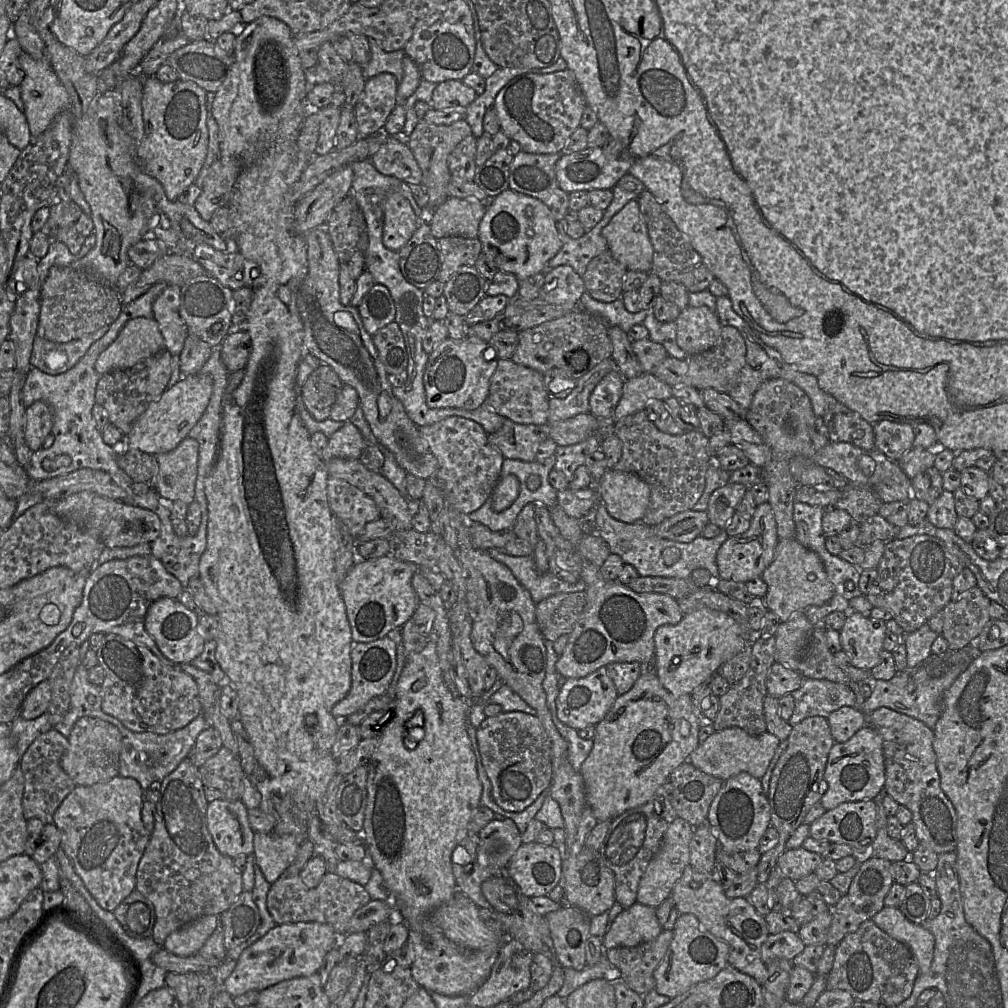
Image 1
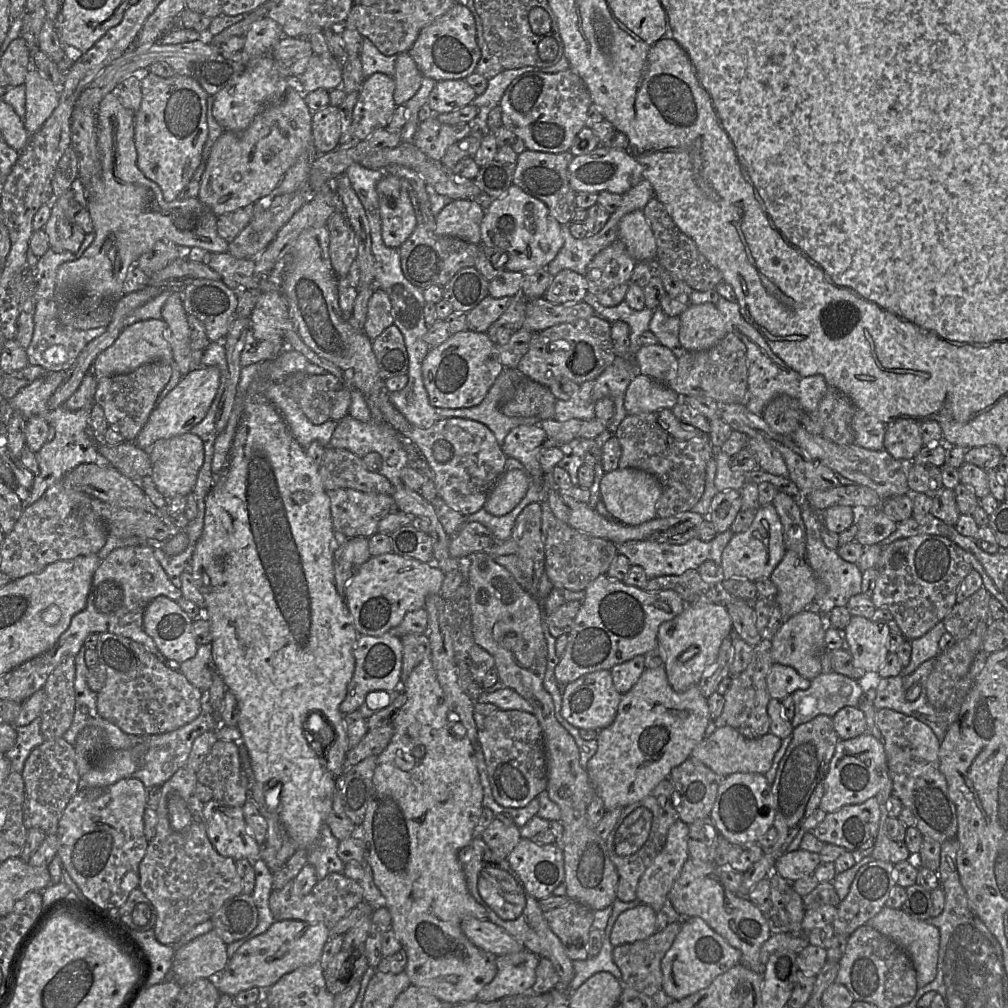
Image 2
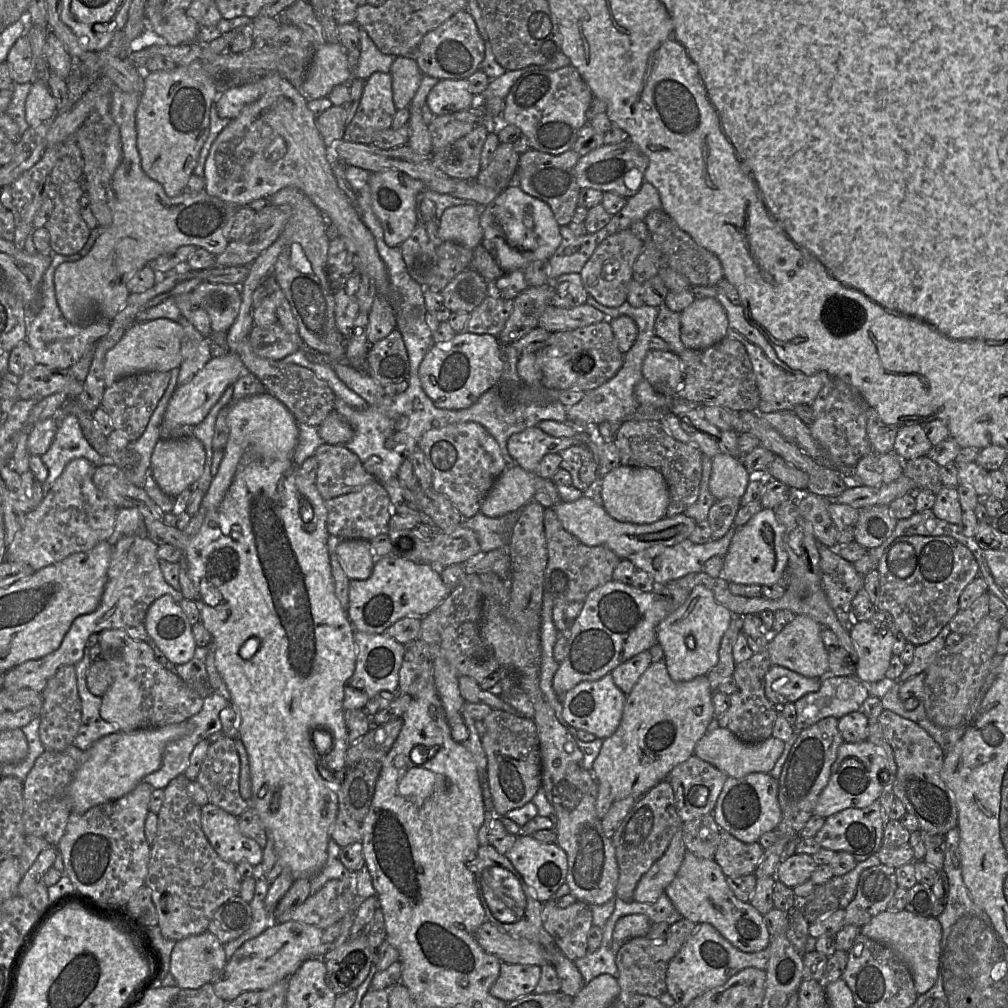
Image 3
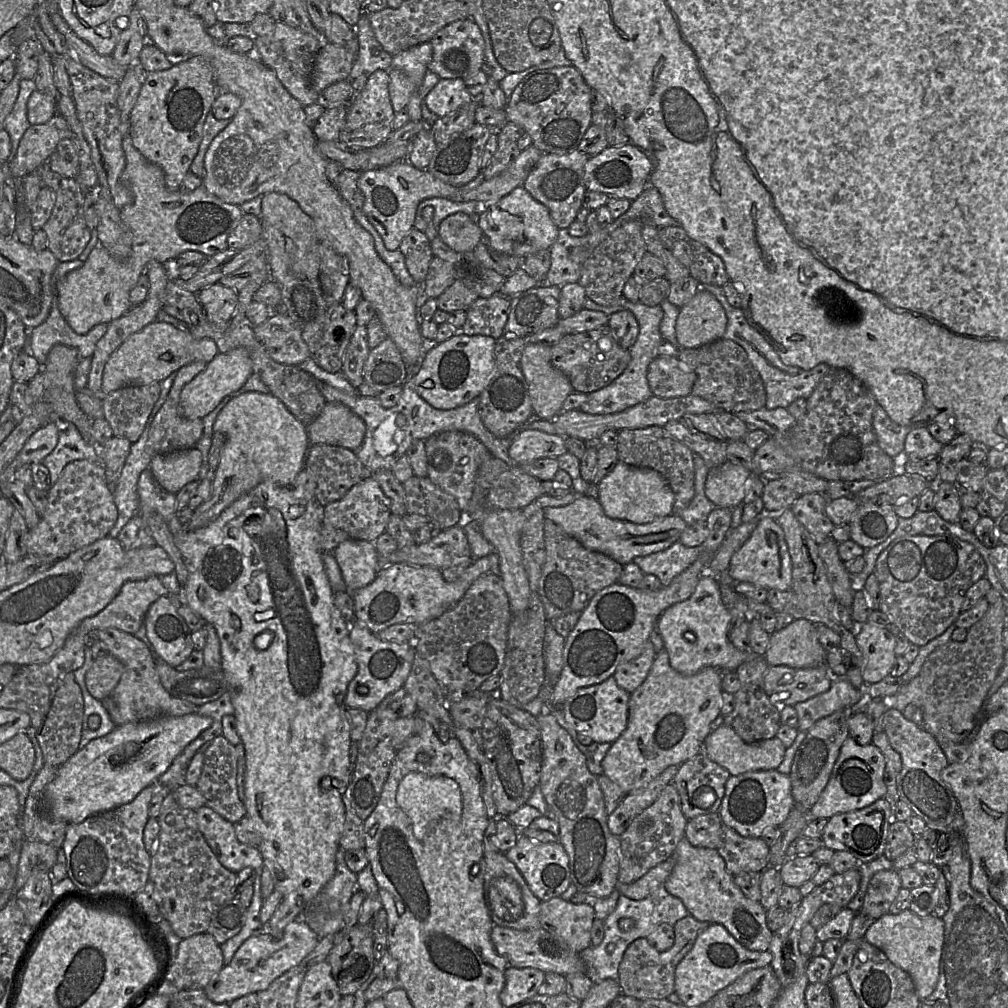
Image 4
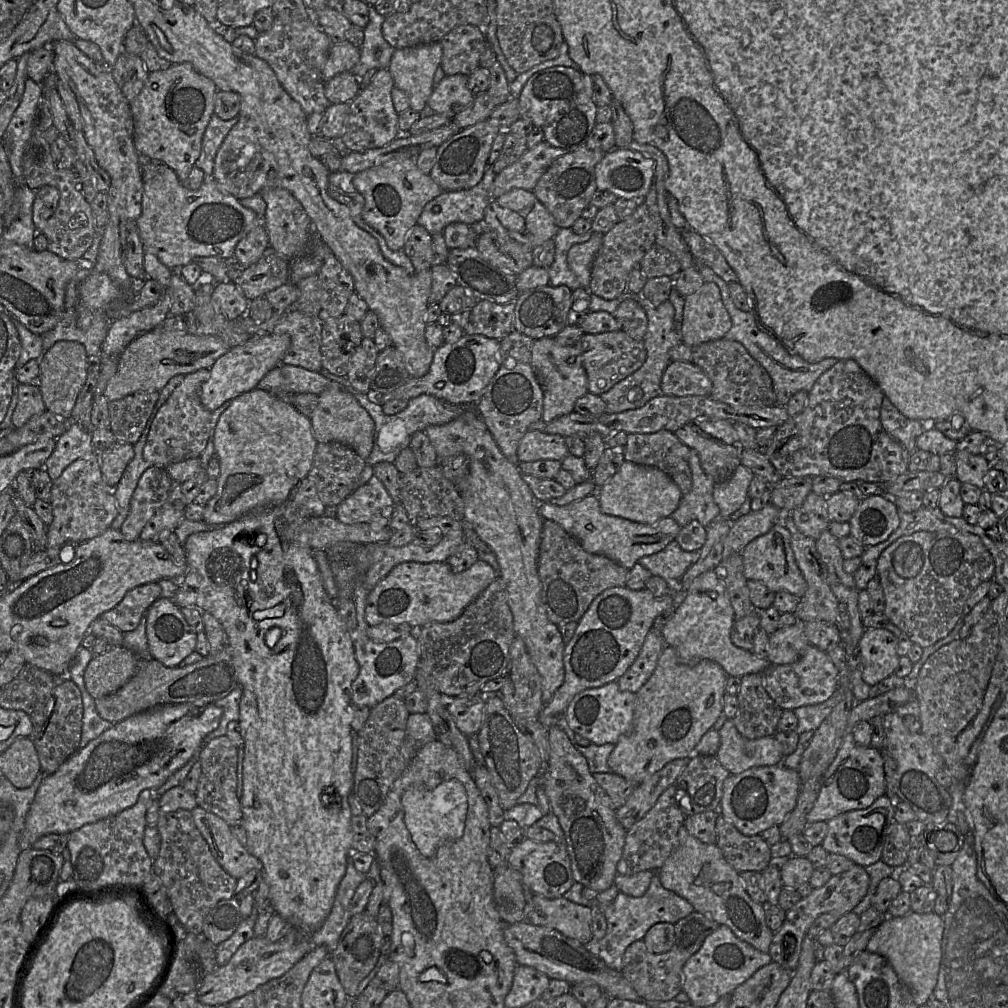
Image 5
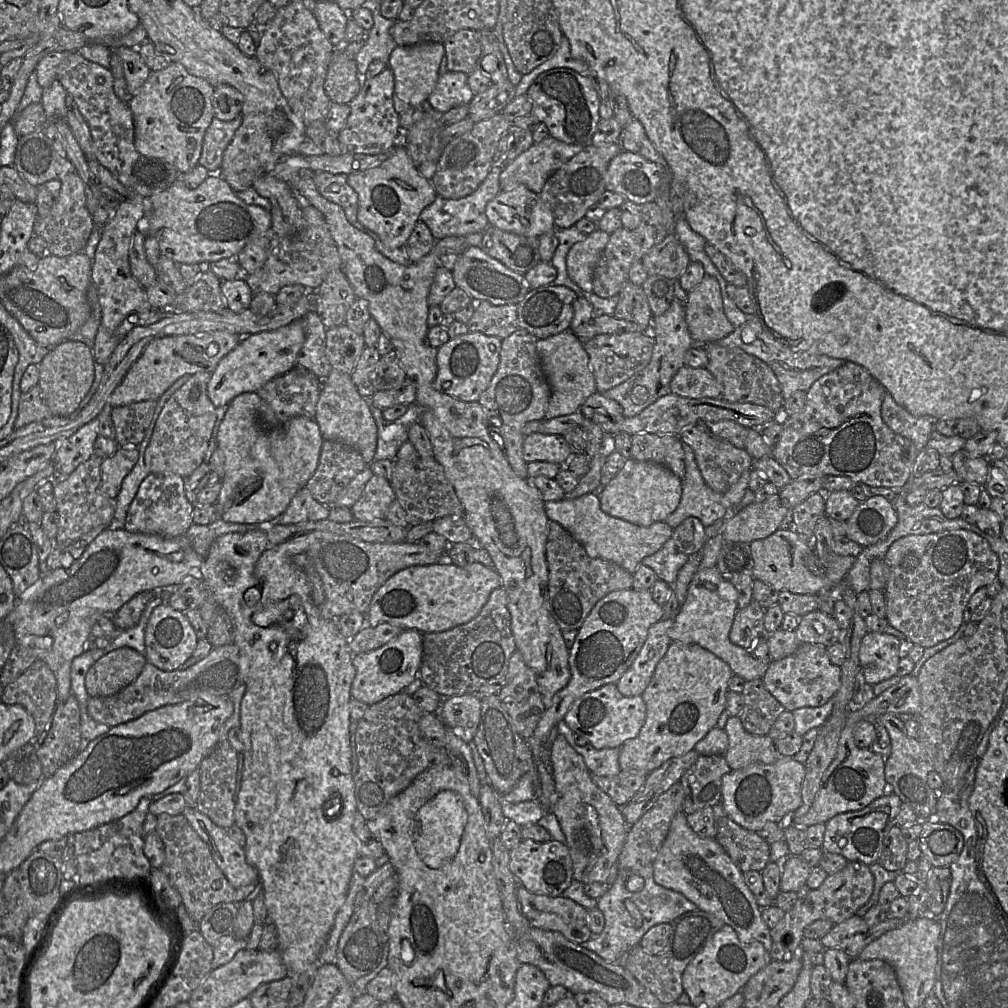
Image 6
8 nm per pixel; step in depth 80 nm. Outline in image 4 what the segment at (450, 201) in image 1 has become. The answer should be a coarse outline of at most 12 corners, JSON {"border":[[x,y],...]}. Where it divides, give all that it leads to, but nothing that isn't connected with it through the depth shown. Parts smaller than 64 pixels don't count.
{"border":[[457,212],[439,225],[456,252],[471,252],[482,236],[473,217]]}

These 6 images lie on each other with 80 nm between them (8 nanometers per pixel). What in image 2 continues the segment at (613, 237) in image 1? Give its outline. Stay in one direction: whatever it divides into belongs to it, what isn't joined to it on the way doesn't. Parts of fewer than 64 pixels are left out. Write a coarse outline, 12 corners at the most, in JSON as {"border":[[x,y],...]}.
{"border":[[642,210],[619,221],[619,237],[636,262],[656,258]]}

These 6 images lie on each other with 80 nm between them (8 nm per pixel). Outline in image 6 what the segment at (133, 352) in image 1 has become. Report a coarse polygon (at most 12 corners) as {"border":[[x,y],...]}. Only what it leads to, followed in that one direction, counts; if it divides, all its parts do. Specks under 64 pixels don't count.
{"border":[[225,331],[151,341],[107,404],[155,400],[212,373],[242,340]]}

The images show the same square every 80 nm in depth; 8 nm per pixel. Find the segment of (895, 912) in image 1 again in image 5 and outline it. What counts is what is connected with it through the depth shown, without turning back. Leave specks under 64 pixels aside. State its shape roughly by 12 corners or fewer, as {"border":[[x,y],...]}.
{"border":[[942,916],[887,917],[866,950],[885,957],[917,1006],[937,984]]}

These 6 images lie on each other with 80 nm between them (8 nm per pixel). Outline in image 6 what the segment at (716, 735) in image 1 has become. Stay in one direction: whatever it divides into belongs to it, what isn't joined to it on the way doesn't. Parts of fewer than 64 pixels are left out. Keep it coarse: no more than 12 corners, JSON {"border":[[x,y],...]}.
{"border":[[737,716],[724,730],[731,770],[780,757],[768,735],[747,732]]}

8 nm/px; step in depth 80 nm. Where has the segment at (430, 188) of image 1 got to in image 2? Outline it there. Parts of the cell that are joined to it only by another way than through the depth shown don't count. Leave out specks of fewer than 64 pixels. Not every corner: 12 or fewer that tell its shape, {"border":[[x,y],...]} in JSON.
{"border":[[434,116],[418,124],[412,143],[441,161],[467,137],[469,124],[447,125]]}

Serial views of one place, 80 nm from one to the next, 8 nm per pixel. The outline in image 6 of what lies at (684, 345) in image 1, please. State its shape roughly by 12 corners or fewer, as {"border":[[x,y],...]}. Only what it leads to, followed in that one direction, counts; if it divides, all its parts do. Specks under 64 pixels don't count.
{"border":[[709,275],[688,292],[685,314],[698,343],[733,331],[719,283]]}

